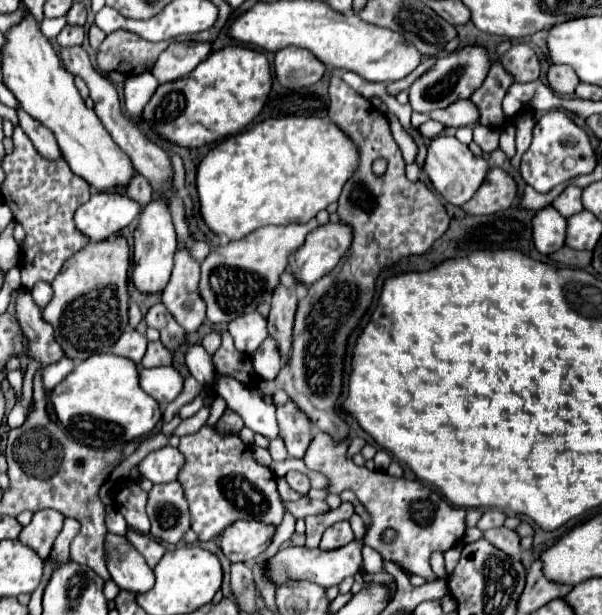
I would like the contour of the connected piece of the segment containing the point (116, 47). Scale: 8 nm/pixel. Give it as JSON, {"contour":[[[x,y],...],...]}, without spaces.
{"contour":[[[116,30],[96,50],[96,62],[100,72],[118,71],[126,76],[148,72],[154,66],[152,58],[158,58],[170,42],[148,42],[128,30]]]}

